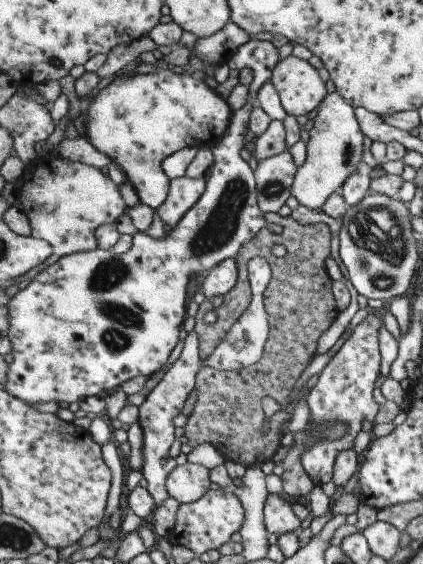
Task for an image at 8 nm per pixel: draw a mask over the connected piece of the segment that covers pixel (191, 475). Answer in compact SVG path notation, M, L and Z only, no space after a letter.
M186 463L184 466L176 466L170 472L166 490L170 497L186 504L196 502L204 496L210 484L210 469L200 464Z

